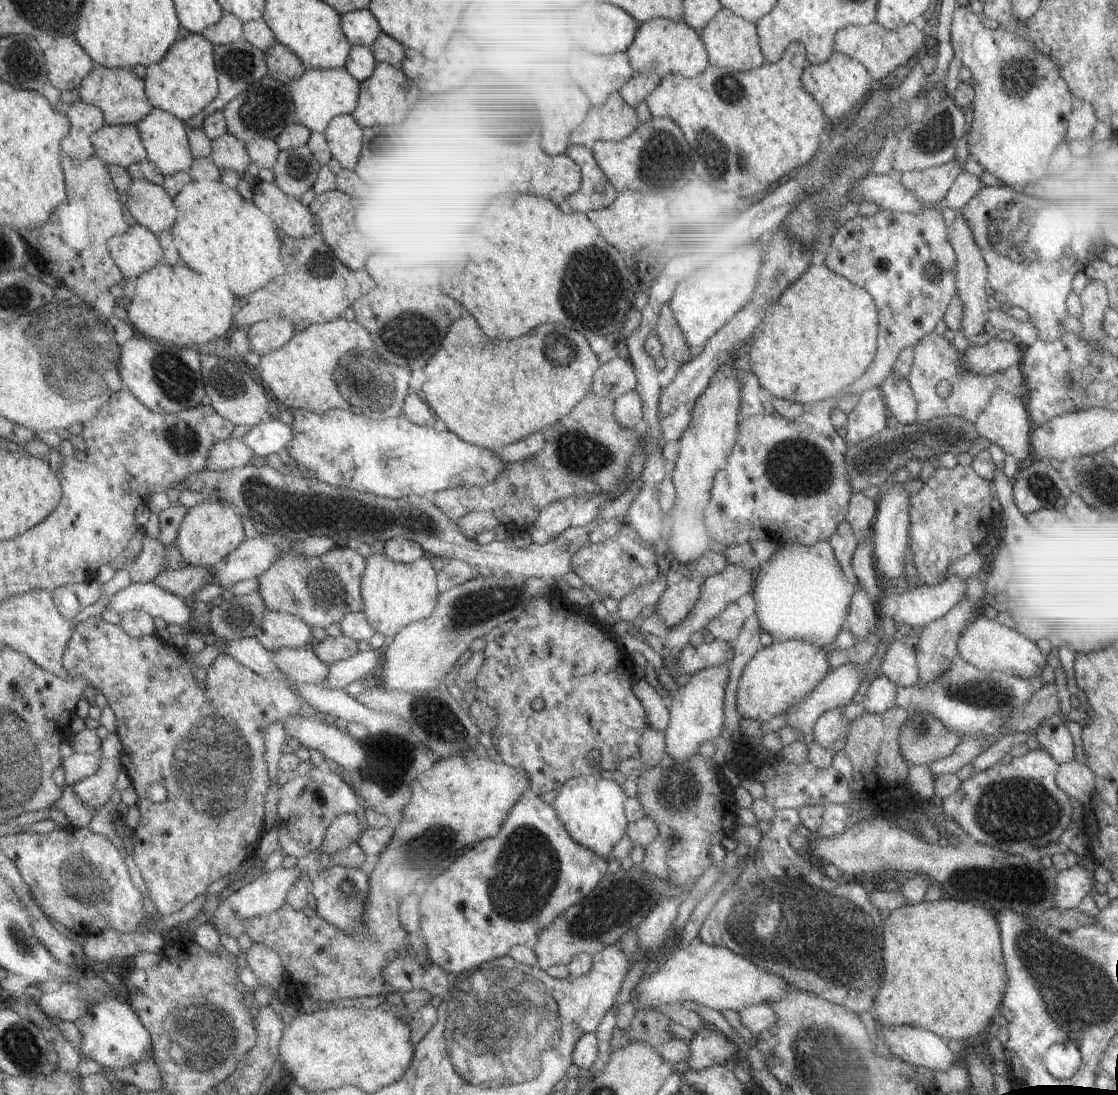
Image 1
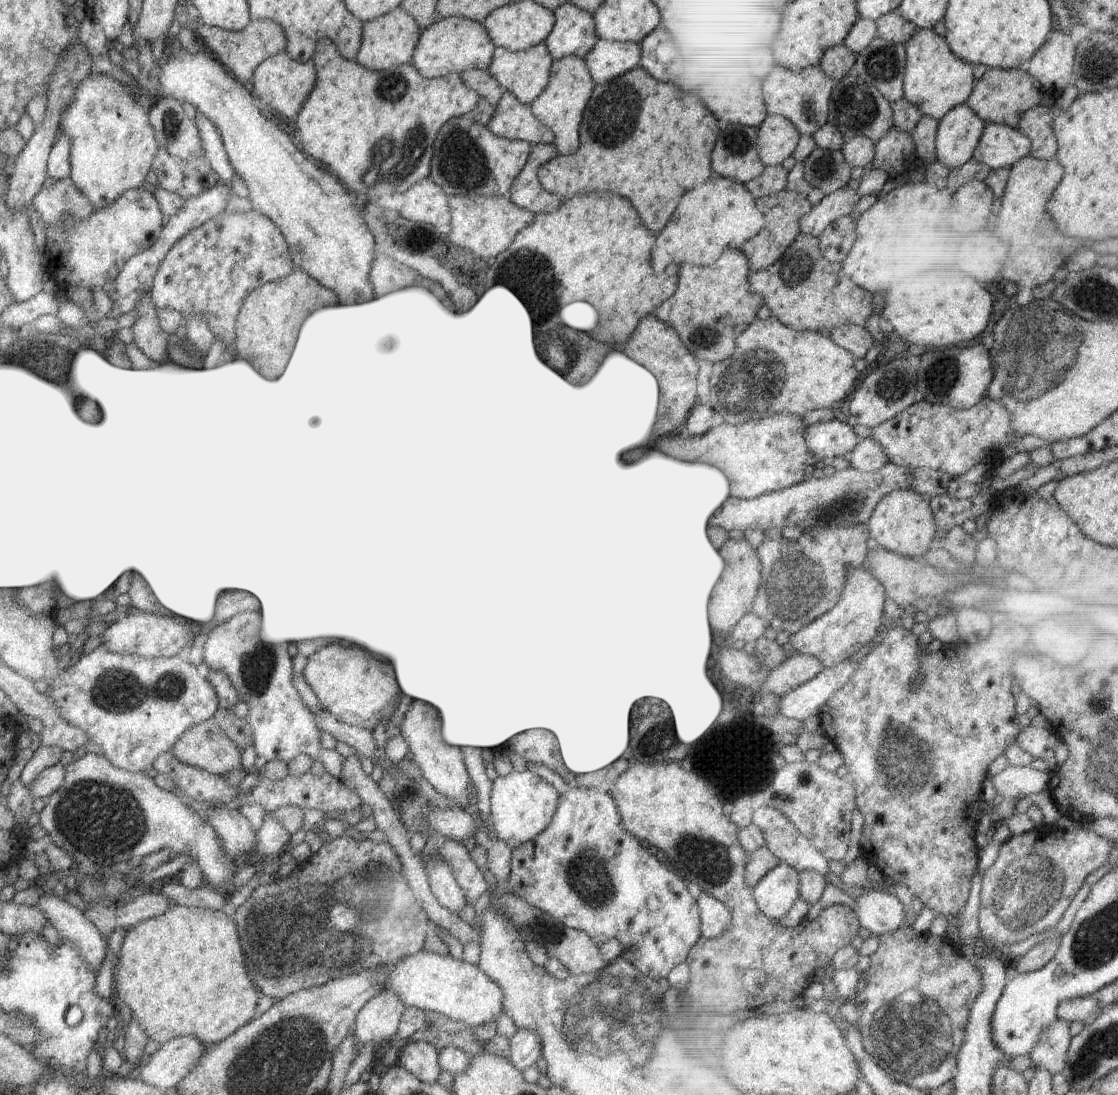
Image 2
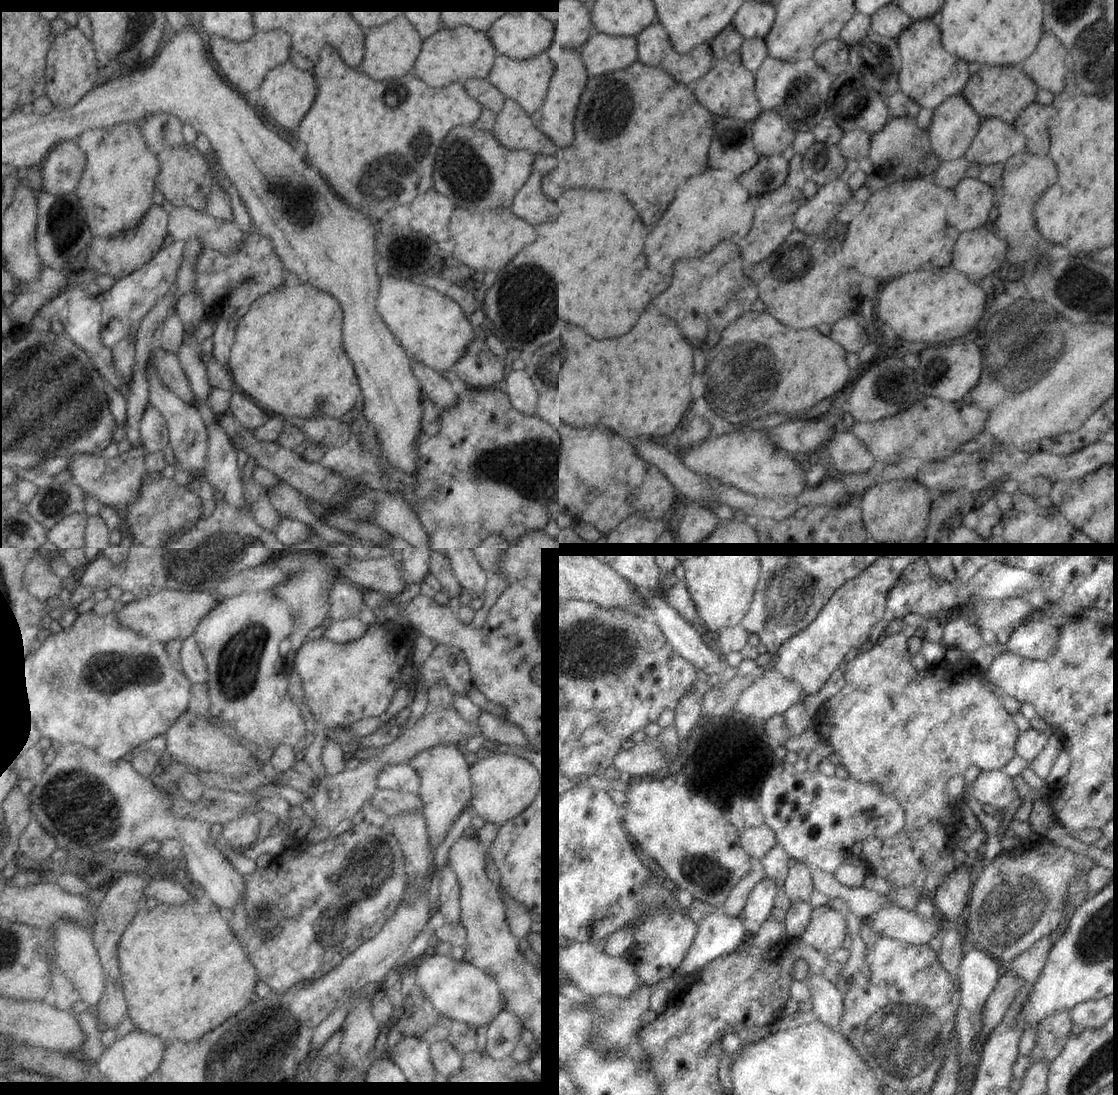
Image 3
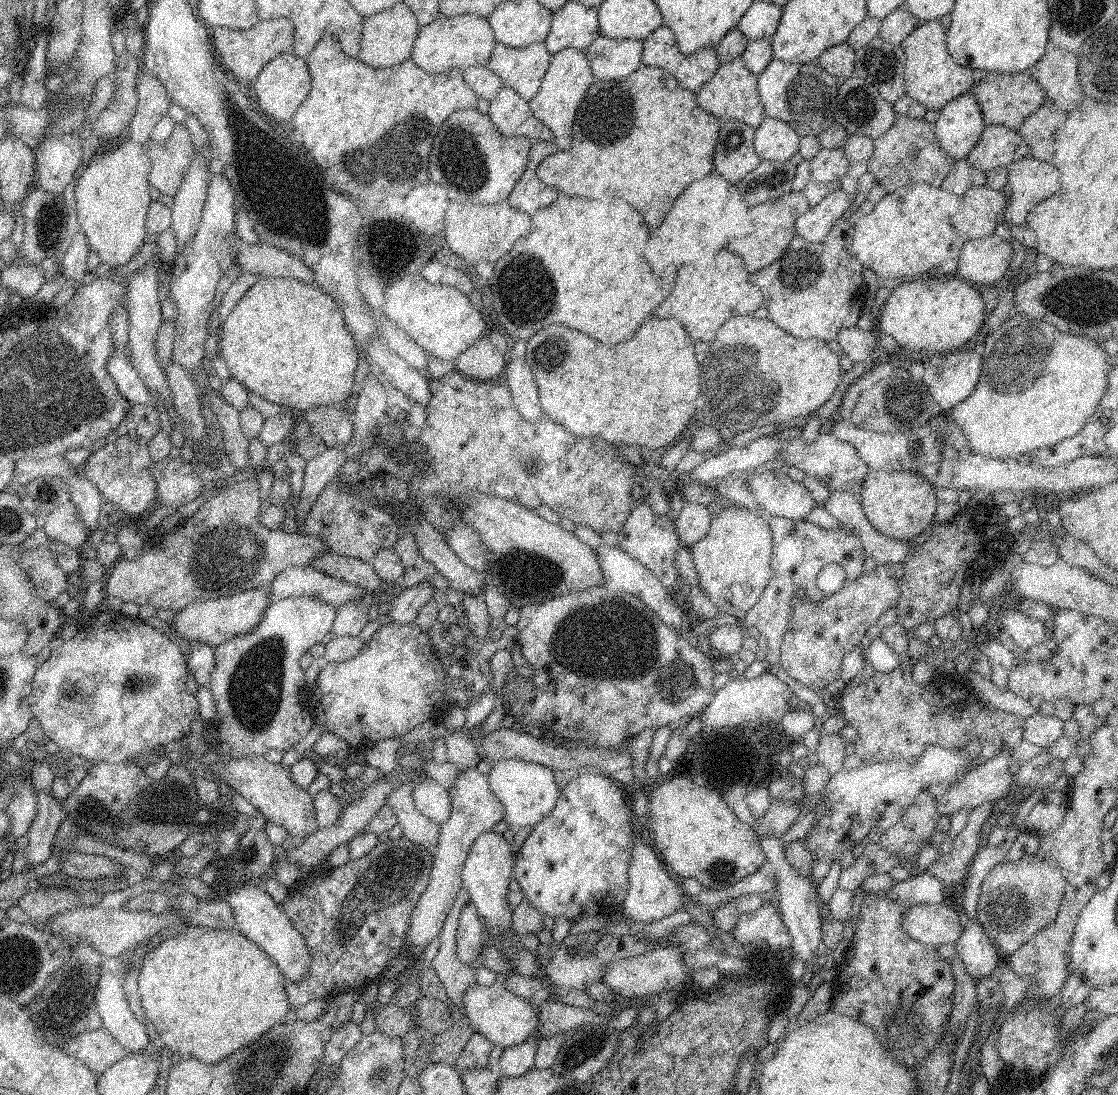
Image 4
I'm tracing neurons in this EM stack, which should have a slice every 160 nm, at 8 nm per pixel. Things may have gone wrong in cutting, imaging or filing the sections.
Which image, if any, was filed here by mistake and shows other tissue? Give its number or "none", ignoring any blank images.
none

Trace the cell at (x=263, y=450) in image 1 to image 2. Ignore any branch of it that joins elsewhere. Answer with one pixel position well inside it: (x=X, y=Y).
(x=825, y=440)

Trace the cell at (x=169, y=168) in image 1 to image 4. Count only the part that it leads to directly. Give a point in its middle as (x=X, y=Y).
(x=959, y=125)

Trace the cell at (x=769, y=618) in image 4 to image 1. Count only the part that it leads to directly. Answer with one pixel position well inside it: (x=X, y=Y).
(x=320, y=591)

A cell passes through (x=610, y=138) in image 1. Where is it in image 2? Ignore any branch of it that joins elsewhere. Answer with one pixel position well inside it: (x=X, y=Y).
(x=510, y=120)

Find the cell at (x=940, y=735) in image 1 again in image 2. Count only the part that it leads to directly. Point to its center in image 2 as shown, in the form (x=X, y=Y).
(x=205, y=747)

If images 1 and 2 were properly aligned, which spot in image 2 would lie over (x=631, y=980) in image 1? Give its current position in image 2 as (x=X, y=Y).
(x=486, y=980)

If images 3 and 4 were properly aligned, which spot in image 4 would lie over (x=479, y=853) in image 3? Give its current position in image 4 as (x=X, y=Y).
(x=497, y=866)

